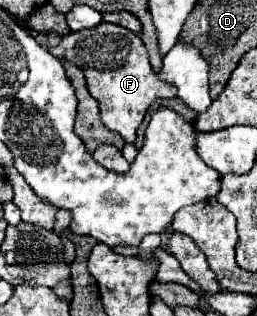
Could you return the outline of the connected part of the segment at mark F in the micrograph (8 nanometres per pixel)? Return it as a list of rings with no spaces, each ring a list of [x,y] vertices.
[[[102,22],[100,26],[90,30],[70,32],[50,52],[54,56],[66,58],[84,72],[88,90],[100,104],[104,126],[118,132],[126,142],[135,142],[136,130],[154,100],[176,96],[176,90],[168,84],[164,86],[164,82],[160,82],[158,74],[152,70],[140,36],[122,26]]]

